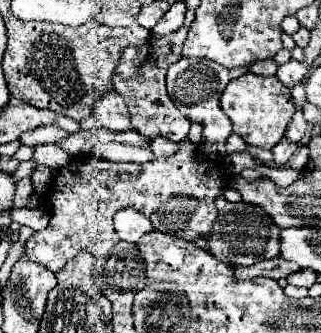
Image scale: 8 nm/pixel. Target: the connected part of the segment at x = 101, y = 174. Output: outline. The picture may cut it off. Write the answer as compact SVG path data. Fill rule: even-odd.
M186 140L180 146L178 154L168 158L152 158L146 164L104 162L88 168L88 156L80 156L76 160L72 158L58 170L52 188L45 196L50 210L50 226L32 234L26 242L26 256L52 272L60 272L78 252L92 252L95 258L92 274L96 284L104 262L108 260L106 254L119 241L114 230L114 214L128 206L146 214L154 228L164 234L172 234L188 242L208 238L208 232L216 220L214 198L224 194L230 174L220 160L200 154L196 144Z

